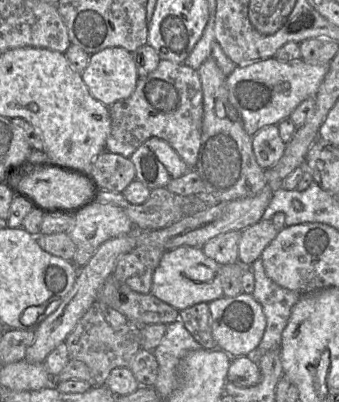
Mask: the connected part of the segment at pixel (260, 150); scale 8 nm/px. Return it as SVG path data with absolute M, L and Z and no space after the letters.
M266 125L252 136L253 152L257 163L263 169L268 169L279 161L285 146L277 125Z

